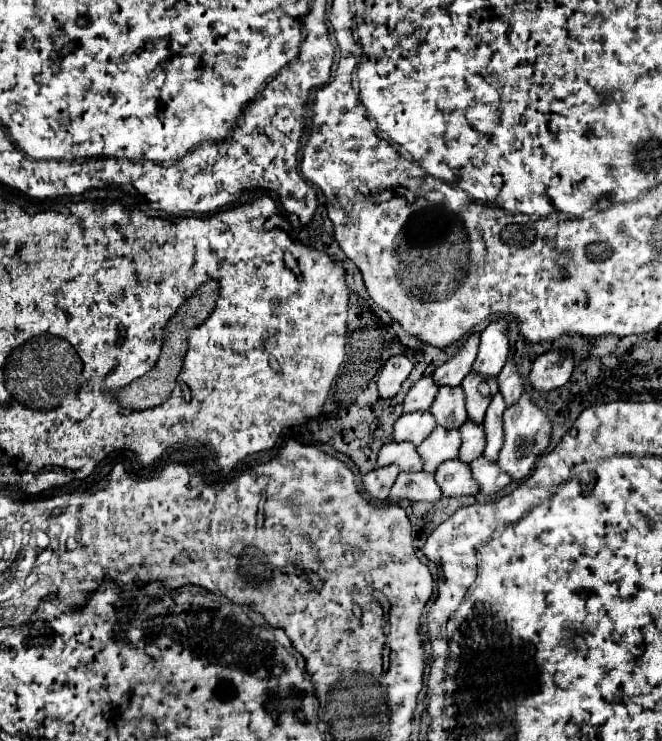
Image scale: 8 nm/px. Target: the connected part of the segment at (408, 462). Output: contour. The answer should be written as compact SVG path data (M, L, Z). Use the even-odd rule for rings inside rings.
M389 441L381 451L377 459L377 467L385 467L397 463L403 471L421 471L423 459L417 453L417 447L413 443L393 443Z

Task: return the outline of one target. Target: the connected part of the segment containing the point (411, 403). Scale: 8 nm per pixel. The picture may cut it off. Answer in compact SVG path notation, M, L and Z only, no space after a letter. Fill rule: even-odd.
M425 375L419 379L407 393L403 401L403 411L427 411L439 391L439 385L435 383L433 375Z

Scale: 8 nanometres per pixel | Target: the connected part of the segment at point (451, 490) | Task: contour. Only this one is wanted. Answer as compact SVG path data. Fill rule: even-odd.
M449 459L441 463L435 471L435 479L443 491L443 497L461 497L461 495L477 495L479 483L471 479L469 463L461 459Z

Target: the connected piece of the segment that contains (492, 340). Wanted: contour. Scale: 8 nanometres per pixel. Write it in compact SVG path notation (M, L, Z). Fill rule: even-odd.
M497 319L491 321L485 331L481 333L481 345L479 345L479 355L473 363L473 371L481 373L483 377L493 377L499 375L503 369L507 355L509 355L509 337L507 337L509 321L507 319Z

